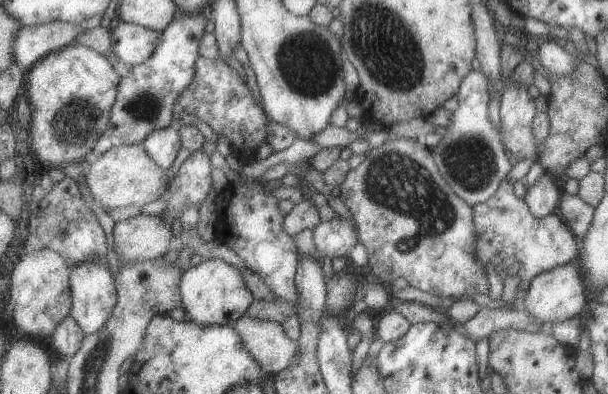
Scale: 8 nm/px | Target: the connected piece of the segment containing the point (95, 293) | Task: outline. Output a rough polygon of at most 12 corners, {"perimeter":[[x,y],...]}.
{"perimeter":[[108,265],[72,267],[71,315],[87,335],[105,326],[117,304]]}

